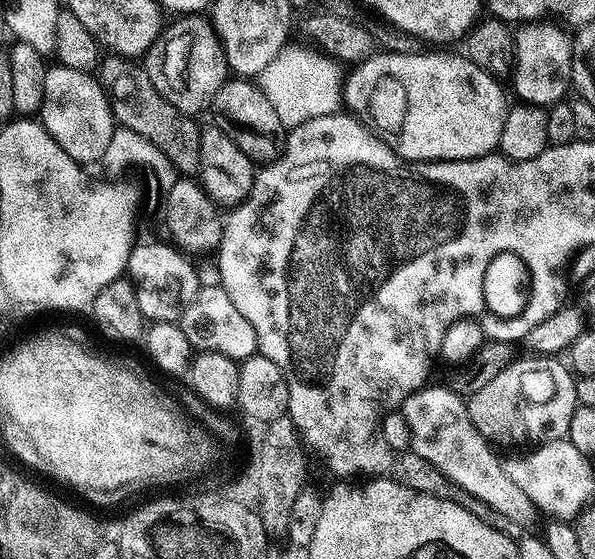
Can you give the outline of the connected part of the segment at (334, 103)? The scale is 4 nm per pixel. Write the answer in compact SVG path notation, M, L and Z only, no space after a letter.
M287 47L259 74L261 90L271 99L271 107L279 114L279 119L286 127L303 123L307 119L319 119L319 115L331 115L338 112L343 105L343 69L338 62L317 51L303 51Z

